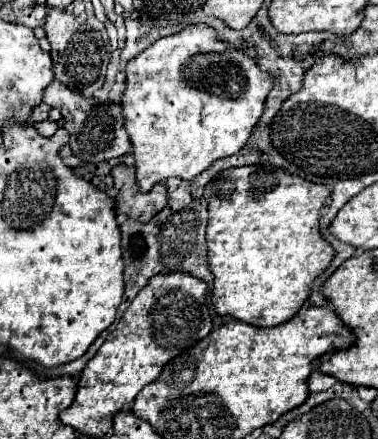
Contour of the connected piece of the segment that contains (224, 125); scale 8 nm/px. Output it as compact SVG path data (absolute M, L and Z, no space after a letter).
M205 23L187 25L179 33L155 41L127 63L125 73L127 89L121 99L121 113L133 147L137 185L143 193L169 177L193 179L217 159L237 153L259 121L265 97L273 85L269 73L261 71L251 57L219 41L215 29Z

